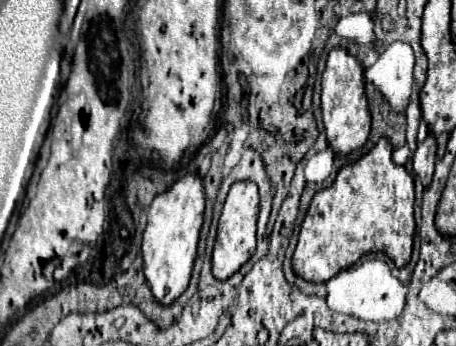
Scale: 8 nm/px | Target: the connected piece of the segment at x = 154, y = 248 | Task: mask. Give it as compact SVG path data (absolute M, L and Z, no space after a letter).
M187 172L175 180L169 190L157 194L147 212L147 228L143 232L143 272L153 296L161 304L171 304L189 284L193 262L197 256L199 232L205 212L205 186L197 172Z

